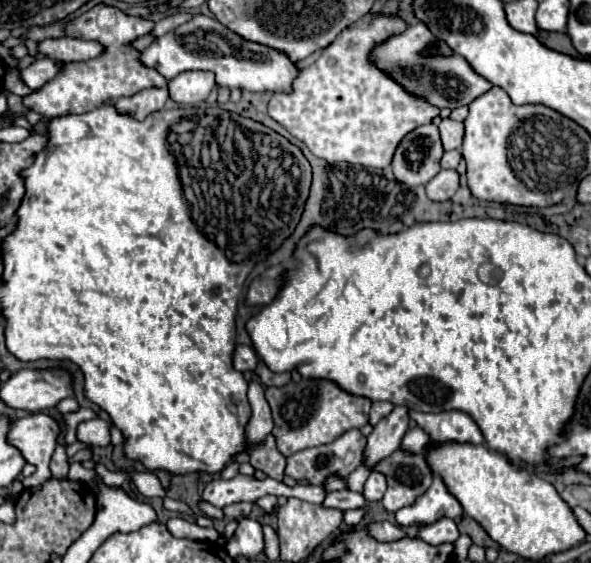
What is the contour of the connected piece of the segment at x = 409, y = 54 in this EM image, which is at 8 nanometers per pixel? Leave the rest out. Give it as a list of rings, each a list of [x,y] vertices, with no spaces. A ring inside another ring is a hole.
[[[415,21],[405,33],[393,35],[389,41],[385,41],[381,47],[373,51],[373,59],[377,65],[389,73],[397,83],[401,83],[407,91],[427,99],[429,103],[437,107],[461,107],[469,105],[479,95],[487,93],[493,85],[475,73],[475,69],[467,63],[465,57],[453,55],[453,57],[421,57],[421,51],[429,41],[433,41],[433,33],[423,21]]]

